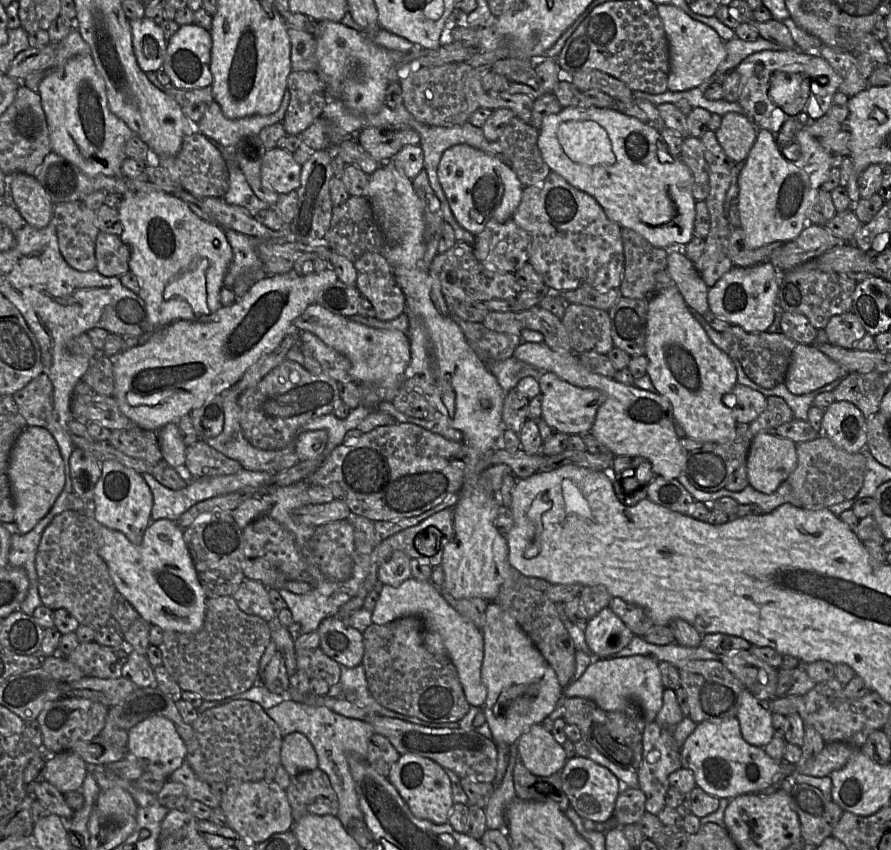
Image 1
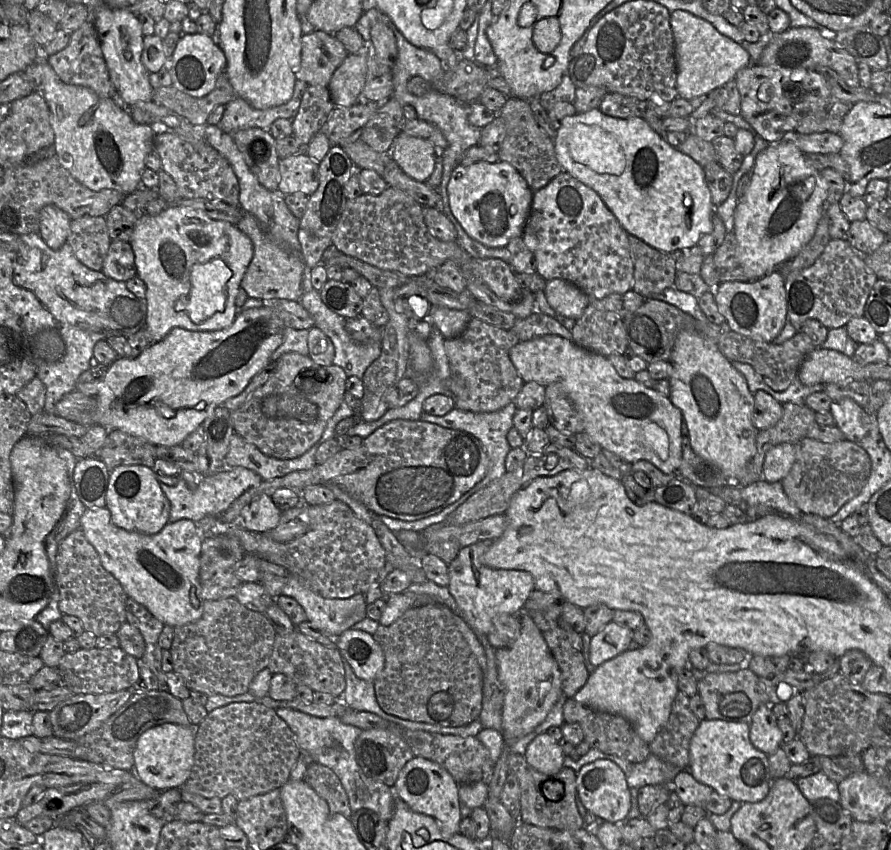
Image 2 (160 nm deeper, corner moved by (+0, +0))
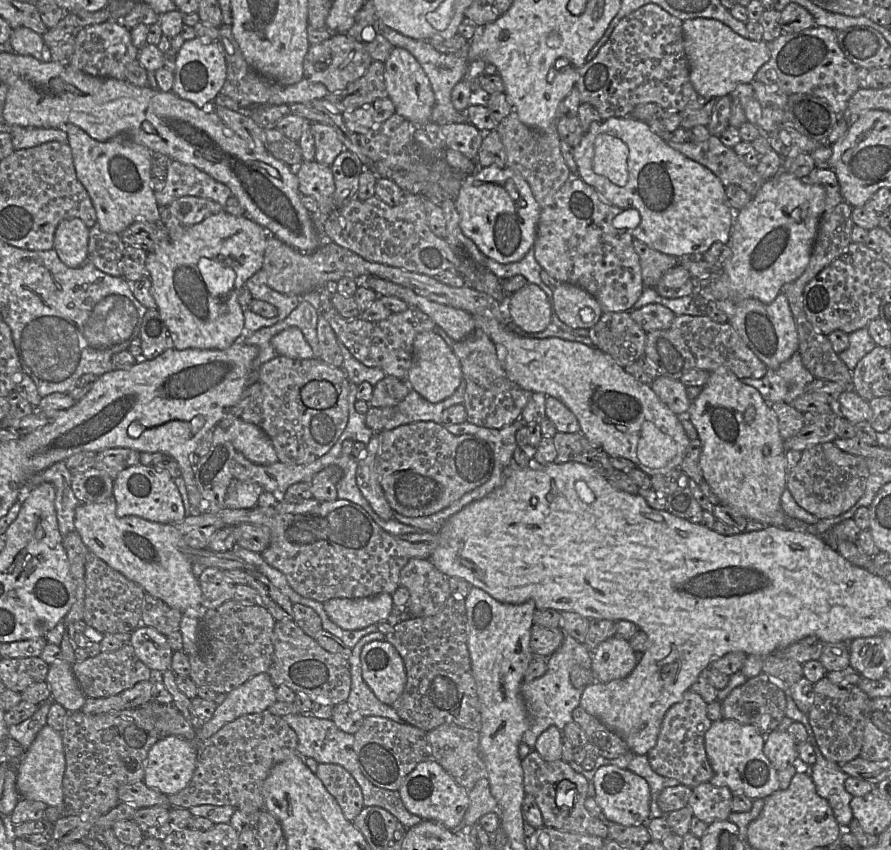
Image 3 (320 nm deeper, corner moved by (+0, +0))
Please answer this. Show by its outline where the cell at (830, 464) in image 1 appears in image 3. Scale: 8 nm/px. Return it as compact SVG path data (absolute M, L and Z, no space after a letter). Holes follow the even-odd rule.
M833 442L817 444L802 451L798 464L787 476L787 490L796 503L818 519L838 516L863 496L869 477L866 458L846 453Z

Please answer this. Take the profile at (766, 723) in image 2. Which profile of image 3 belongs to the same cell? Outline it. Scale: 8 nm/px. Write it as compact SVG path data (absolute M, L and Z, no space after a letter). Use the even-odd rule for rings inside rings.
M774 730L765 735L763 751L777 770L784 770L798 758L797 741L787 731Z

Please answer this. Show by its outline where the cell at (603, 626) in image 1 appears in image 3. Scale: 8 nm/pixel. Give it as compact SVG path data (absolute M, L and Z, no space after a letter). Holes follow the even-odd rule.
M613 636L591 652L592 672L598 682L626 678L637 665L637 653L629 641Z

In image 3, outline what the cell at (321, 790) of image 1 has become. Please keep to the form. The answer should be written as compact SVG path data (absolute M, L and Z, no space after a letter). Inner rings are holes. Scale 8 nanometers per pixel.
M318 763L315 774L339 804L345 818L352 822L365 807L361 788L353 776L334 763Z

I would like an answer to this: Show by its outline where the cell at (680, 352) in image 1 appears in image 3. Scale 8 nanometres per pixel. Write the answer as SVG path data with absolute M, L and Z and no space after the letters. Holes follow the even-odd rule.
M719 367L710 372L708 382L691 402L687 413L702 444L699 464L704 479L719 497L721 504L737 510L748 520L769 526L784 526L787 515L781 507L781 495L787 486L788 467L785 439L780 435L778 418L771 404L764 400L756 388L746 384L725 367Z

